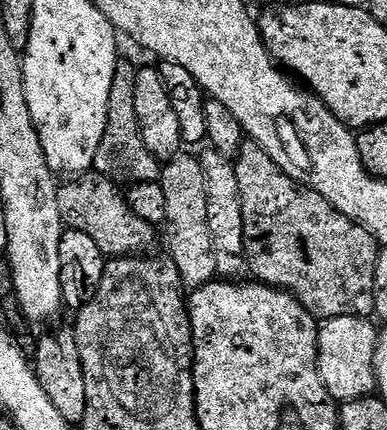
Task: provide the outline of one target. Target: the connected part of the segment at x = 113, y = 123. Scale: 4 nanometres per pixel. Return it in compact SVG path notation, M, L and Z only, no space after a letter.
M126 57L120 58L113 73L113 89L109 93L109 113L105 137L97 149L94 170L111 179L117 185L132 183L154 183L160 178L161 163L145 149L145 141L141 141L141 129L137 125L137 105L133 92L137 90L137 67Z

